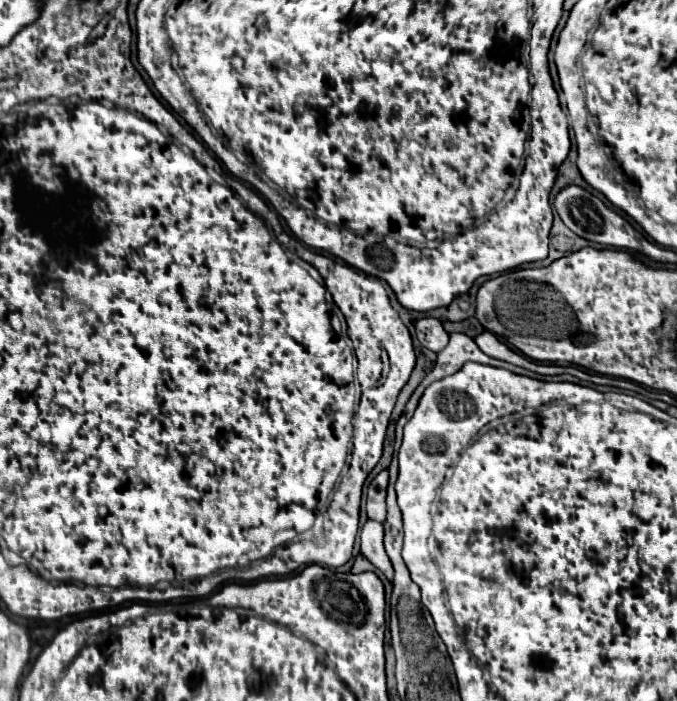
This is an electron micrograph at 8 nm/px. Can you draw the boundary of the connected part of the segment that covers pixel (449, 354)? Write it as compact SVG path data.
M451 334L449 344L437 354L435 368L423 378L423 382L421 382L421 384L417 386L417 390L411 394L411 398L409 398L409 402L407 402L407 406L405 406L405 412L401 414L401 418L399 418L397 424L395 424L395 450L397 450L399 444L401 444L403 426L405 426L405 422L413 416L413 410L417 408L417 402L419 402L423 390L425 390L431 382L435 382L435 380L439 380L439 378L443 378L443 376L449 376L449 374L453 374L453 372L457 372L457 370L459 370L465 362L469 362L469 360L483 364L483 362L481 362L481 356L483 356L483 354L484 353L477 348L477 344L473 342L473 338L469 338L467 334Z

